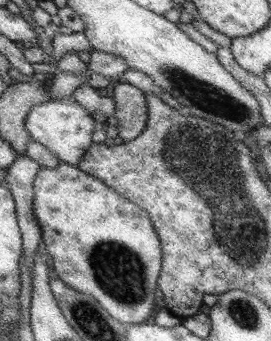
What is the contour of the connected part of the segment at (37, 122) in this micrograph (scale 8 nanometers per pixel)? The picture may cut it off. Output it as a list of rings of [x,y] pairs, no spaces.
[[[72,96],[44,101],[34,107],[26,120],[26,128],[32,136],[32,141],[46,147],[53,152],[59,161],[68,165],[80,166],[84,154],[92,146],[92,133],[95,131],[94,119],[86,108],[76,102]]]

